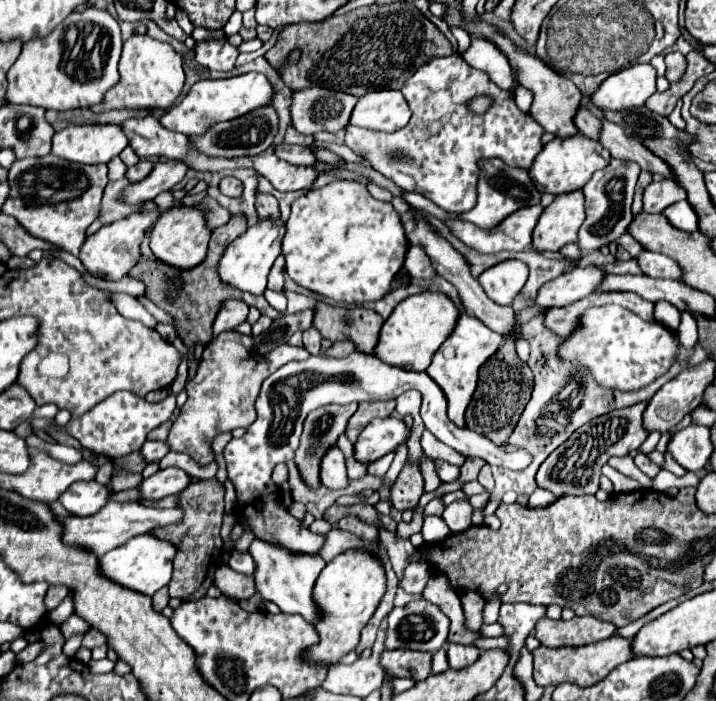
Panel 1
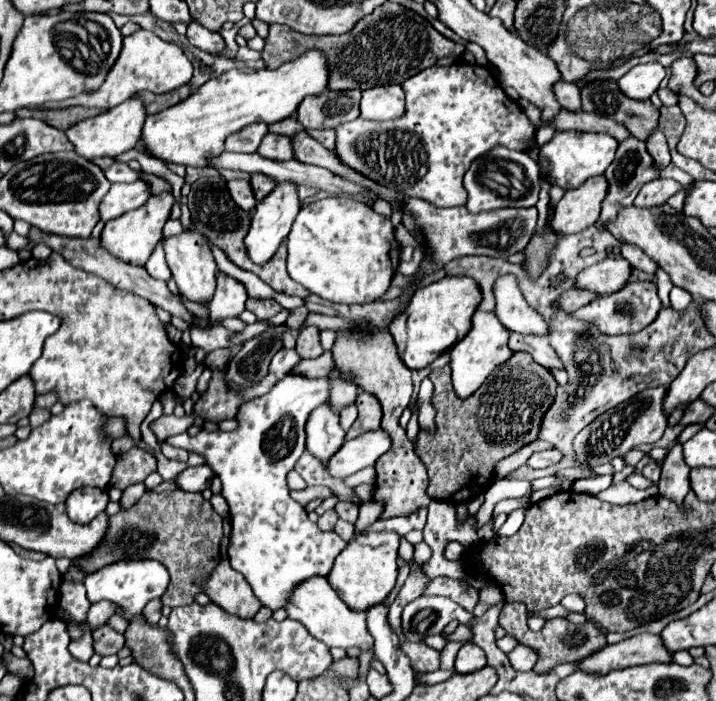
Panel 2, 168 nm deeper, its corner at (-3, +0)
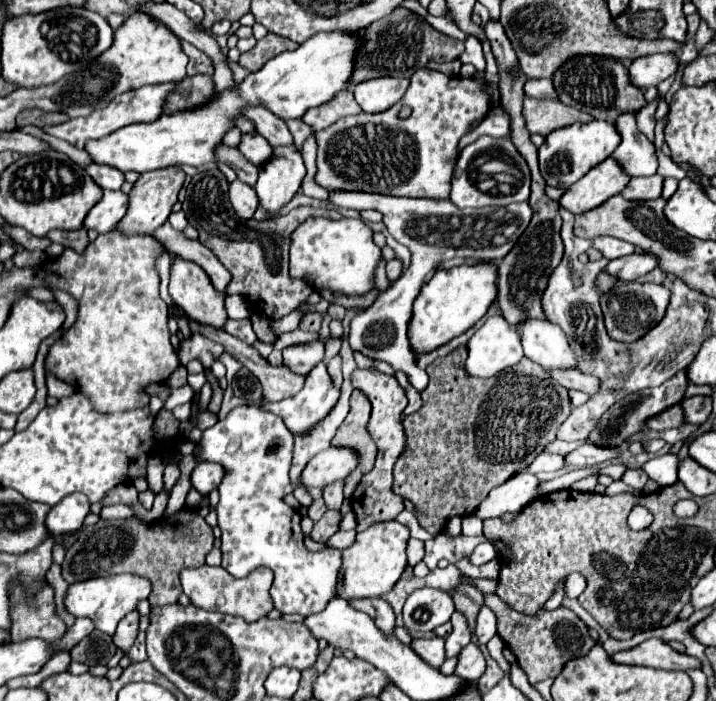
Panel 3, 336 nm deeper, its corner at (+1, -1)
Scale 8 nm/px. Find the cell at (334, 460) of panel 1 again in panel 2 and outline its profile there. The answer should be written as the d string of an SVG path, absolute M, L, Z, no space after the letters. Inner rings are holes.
M320 405L308 417L306 425L306 449L326 463L344 443L344 429L340 427L340 415L328 405Z

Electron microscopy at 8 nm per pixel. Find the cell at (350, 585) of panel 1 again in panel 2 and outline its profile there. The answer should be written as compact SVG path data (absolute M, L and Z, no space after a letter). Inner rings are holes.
M368 531L352 539L336 557L332 573L328 575L328 583L350 609L366 611L390 595L398 577L398 545L400 535L394 531Z

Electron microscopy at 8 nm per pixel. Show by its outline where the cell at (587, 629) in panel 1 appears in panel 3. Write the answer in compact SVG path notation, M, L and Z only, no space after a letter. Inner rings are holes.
M496 594L484 596L486 606L496 614L498 618L498 634L508 644L508 648L516 654L518 666L526 672L528 682L536 684L546 678L556 678L568 660L580 658L590 652L590 648L596 644L586 624L568 608L556 608L554 612L538 612L536 616L526 616L516 610L512 610L506 602L502 602Z

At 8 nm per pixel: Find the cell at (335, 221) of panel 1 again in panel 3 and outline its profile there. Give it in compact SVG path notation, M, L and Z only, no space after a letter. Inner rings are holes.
M308 218L290 236L290 274L304 280L314 290L342 292L346 296L362 296L374 288L376 268L382 260L382 250L374 244L372 228L360 218Z

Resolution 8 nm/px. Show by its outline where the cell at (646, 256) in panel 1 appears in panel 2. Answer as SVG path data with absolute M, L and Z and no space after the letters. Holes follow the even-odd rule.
M622 243L620 255L622 255L624 259L628 259L632 267L642 269L642 271L648 271L648 273L656 273L656 267L658 267L658 265L656 265L640 247L630 245L630 243Z

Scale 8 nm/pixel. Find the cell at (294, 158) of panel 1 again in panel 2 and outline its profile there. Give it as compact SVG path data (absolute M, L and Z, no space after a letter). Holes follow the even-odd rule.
M268 133L268 135L264 135L264 141L260 143L258 153L272 161L288 161L288 159L292 159L292 143L284 135Z

